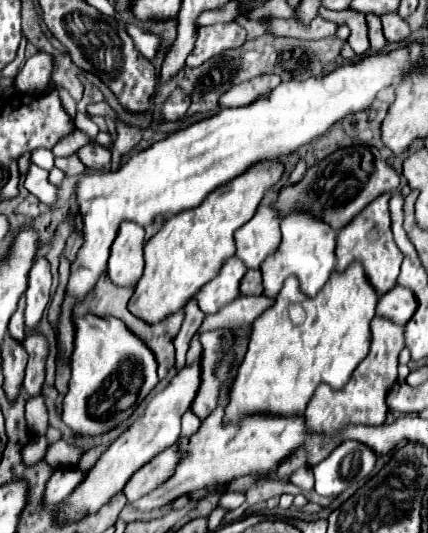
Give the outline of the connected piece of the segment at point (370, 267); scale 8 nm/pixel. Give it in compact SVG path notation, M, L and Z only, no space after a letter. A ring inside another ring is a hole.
M390 192L380 194L336 236L336 270L348 268L354 260L362 262L366 276L378 294L386 294L396 286L396 278L400 274L400 264L402 264L402 252L394 244L390 230L390 210L388 210L390 196L392 196Z

